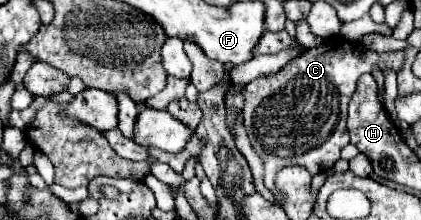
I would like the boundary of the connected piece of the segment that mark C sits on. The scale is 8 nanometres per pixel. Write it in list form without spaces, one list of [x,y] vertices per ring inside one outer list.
[[[338,36],[312,50],[304,50],[278,74],[252,80],[244,88],[244,126],[264,162],[266,188],[274,190],[274,178],[286,166],[304,166],[314,174],[322,164],[318,158],[328,158],[328,168],[332,168],[340,158],[340,150],[350,142],[346,118],[358,78],[378,66],[382,72],[390,66],[398,72],[402,62],[404,52],[374,52],[360,42]]]

